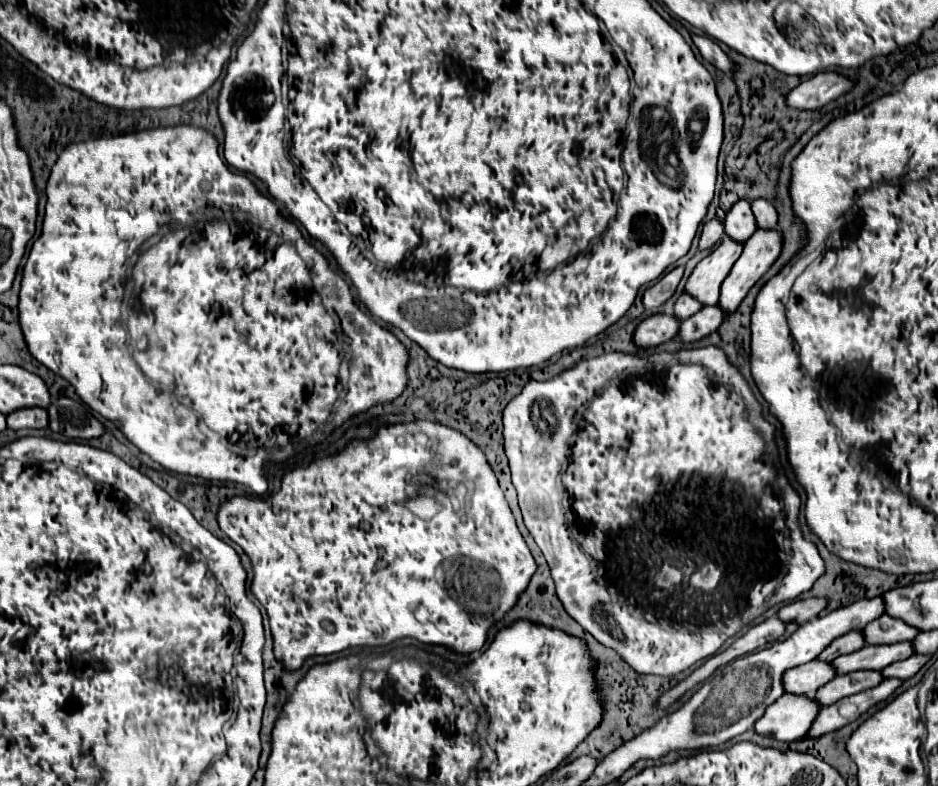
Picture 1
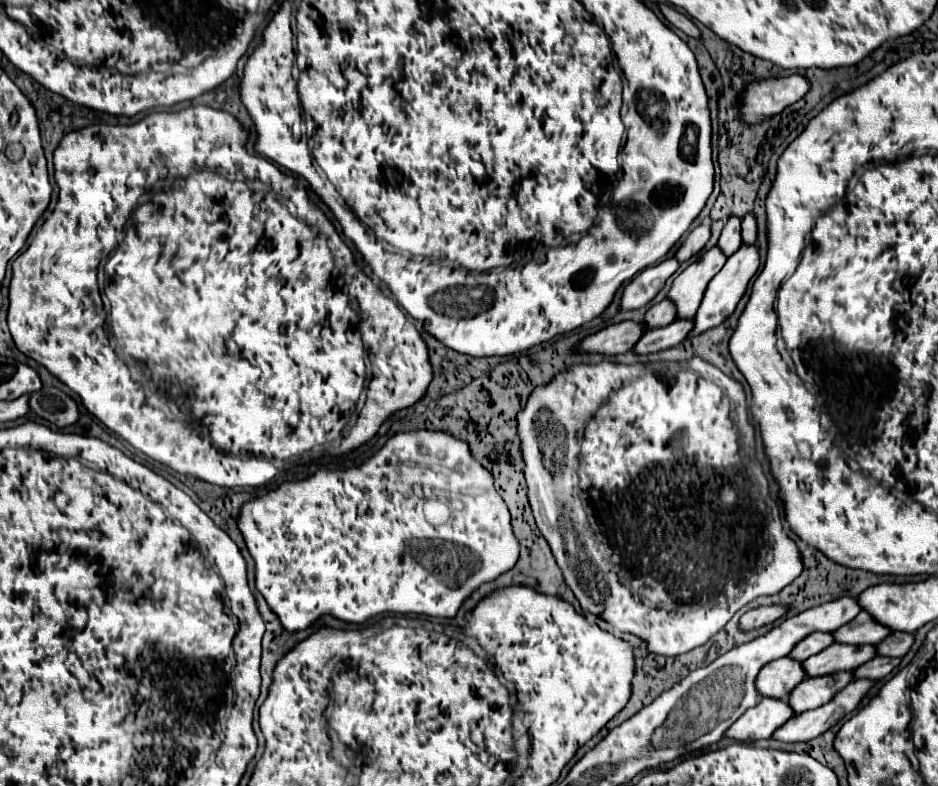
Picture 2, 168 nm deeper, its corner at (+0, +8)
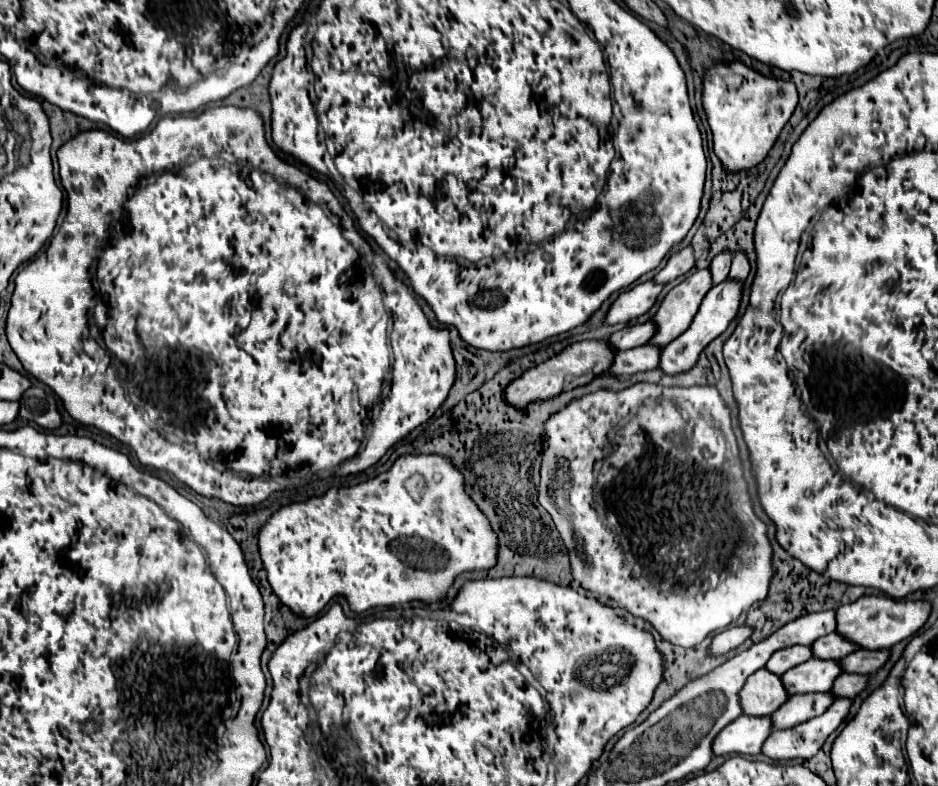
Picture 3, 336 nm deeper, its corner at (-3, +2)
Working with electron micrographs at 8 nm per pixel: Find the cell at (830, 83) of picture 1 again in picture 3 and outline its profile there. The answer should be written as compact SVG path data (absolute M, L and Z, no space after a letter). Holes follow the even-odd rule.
M741 62L717 64L707 70L703 84L703 106L713 132L713 150L727 170L743 170L759 164L797 106L793 82L765 78Z

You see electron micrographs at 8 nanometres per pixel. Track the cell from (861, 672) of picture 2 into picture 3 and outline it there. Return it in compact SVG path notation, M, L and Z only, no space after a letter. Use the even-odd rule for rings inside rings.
M843 672L843 676L839 676L833 684L833 694L837 698L855 698L861 690L865 690L869 684L869 676L867 674L847 674Z

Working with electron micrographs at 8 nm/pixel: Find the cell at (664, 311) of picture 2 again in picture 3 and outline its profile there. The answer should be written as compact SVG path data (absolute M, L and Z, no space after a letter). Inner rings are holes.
M647 320L643 324L633 324L633 326L625 326L623 330L615 332L609 338L609 344L613 344L615 350L627 350L627 348L635 348L635 346L643 346L651 340L651 336L655 336L657 332L657 324L653 320Z

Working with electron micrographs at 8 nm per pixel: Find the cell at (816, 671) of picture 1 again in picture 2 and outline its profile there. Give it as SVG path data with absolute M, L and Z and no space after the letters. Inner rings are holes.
M780 658L768 662L764 670L760 670L760 676L756 676L756 690L760 690L762 696L786 700L788 694L806 678L800 662L792 658Z

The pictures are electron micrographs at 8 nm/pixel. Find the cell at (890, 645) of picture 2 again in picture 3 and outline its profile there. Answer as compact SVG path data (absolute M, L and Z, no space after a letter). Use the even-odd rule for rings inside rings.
M859 650L843 658L843 670L855 674L873 674L889 660L889 650Z

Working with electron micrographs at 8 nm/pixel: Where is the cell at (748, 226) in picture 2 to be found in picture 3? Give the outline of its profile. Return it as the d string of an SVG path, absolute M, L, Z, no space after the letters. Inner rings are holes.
M739 250L735 256L733 256L733 264L731 264L731 272L729 272L729 278L737 278L737 280L745 280L751 272L751 264L749 264L749 258L745 254L745 250Z

